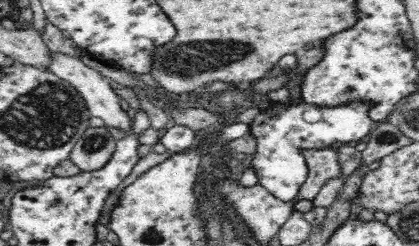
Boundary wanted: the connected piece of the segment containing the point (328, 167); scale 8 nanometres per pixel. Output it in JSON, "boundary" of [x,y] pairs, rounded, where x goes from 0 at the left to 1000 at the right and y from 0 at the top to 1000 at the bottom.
{"boundary":[[[795,598],[778,606],[730,606],[721,614],[730,679],[735,679],[735,715],[711,776],[716,813],[749,813],[759,793],[764,760],[778,732],[795,720],[811,720],[826,732],[826,720],[811,703],[811,671],[802,650],[802,622]]]}

